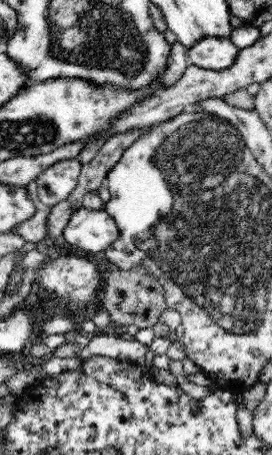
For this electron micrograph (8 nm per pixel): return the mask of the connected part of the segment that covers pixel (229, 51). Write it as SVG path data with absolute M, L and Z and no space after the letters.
M205 37L186 49L188 63L201 69L223 71L235 63L239 48L224 37Z

